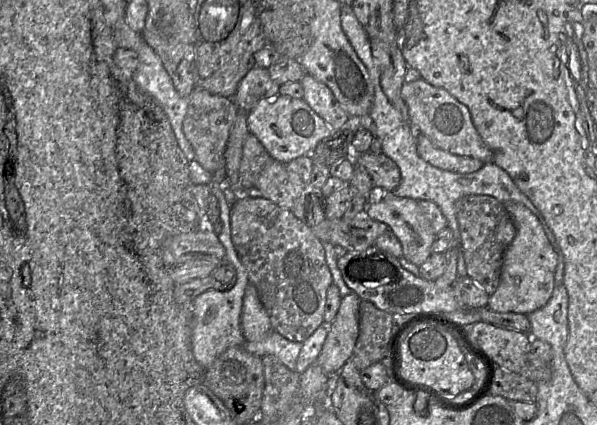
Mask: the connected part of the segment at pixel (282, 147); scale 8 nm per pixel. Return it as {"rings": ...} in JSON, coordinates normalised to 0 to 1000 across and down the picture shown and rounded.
{"rings":[[[472,221],[441,235],[415,261],[414,294],[452,367],[476,386],[503,367],[521,367],[536,332],[561,313],[508,233]]]}

